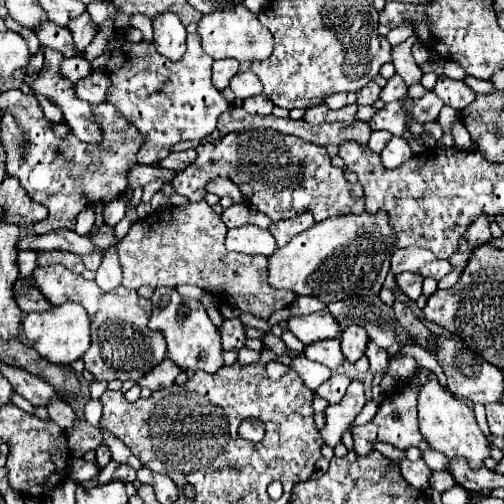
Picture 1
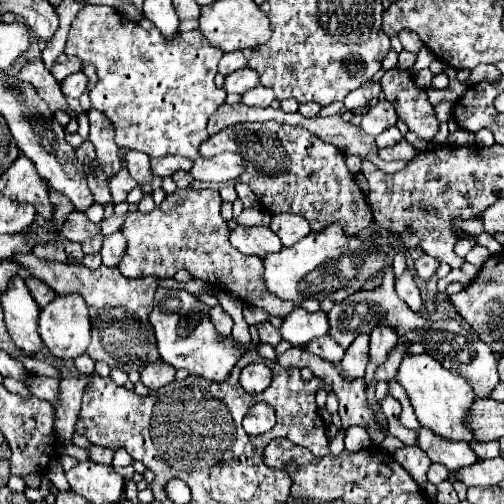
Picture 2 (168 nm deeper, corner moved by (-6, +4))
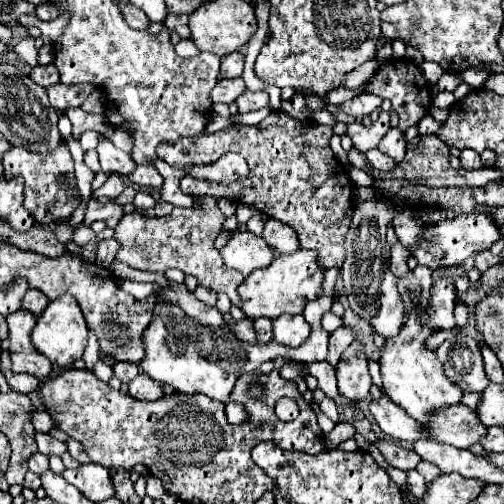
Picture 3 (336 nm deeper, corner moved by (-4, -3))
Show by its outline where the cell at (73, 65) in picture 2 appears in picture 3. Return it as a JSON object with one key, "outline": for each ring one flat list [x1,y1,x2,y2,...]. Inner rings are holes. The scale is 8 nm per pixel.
{"outline":[[51,63,51,65,37,65,35,69,31,69,31,79,41,85,41,87,49,87,49,85,55,85,59,83,59,77,57,75,57,65]]}

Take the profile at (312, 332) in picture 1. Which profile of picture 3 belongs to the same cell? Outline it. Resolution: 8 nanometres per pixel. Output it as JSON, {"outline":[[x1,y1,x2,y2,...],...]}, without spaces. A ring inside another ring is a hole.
{"outline":[[281,315,273,319,273,339,277,343,299,347,311,333,311,325,303,315]]}

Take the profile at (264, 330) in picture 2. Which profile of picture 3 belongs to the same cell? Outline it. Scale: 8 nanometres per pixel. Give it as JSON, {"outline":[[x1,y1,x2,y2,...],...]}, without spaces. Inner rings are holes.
{"outline":[[245,319,245,321,237,321,235,327,233,327,235,335,241,339,241,341,247,341,247,343,257,343,257,335,255,335,255,329,253,329,253,321,251,319]]}

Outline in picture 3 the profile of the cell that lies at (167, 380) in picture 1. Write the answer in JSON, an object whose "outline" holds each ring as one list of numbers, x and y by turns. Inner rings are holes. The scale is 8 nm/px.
{"outline":[[139,373,131,383,129,383,129,395,141,401,157,401,163,397,163,385,157,383,155,379,149,379,149,375]]}

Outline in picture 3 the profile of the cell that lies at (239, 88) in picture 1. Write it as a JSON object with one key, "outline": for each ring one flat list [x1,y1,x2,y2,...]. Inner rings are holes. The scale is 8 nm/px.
{"outline":[[243,77,237,79,221,79,213,91,211,91,211,99,215,103,233,103,237,99,237,95,241,95,245,91,245,81]]}

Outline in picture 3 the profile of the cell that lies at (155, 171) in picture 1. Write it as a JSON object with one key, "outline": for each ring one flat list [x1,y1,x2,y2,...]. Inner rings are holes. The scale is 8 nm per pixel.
{"outline":[[109,139,99,141,97,153,99,153,99,161,101,161,101,171,117,171,123,177,127,177,133,171,133,167,137,167,133,163,133,159,129,157,129,153,117,149]]}

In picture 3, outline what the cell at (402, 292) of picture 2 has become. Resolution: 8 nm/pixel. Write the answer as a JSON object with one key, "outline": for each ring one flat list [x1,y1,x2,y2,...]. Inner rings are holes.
{"outline":[[397,243,397,245,391,249,391,271,395,273,397,279,407,277,407,273,409,273,407,259,409,259,409,253,401,247,401,243]]}

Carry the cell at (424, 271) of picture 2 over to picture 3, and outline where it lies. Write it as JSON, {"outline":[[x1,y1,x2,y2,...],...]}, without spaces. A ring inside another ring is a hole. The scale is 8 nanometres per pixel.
{"outline":[[475,213,475,215,459,215,455,219,445,219,435,225,427,225,425,239,427,241,423,241,413,255,419,261,419,265,437,271,441,267,461,265,467,257,483,249,489,249,495,241,501,239,501,231,497,231,497,223,493,223,493,217,489,213]]}

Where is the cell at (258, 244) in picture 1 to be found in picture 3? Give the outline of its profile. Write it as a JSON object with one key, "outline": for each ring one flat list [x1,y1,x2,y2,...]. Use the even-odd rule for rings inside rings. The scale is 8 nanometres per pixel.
{"outline":[[237,231,221,249,221,257,227,267,237,269,247,277,253,269,267,267,273,261,273,251,263,237,257,237,249,231]]}

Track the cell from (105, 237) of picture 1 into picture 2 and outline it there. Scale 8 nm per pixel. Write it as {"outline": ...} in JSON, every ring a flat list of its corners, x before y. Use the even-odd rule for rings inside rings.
{"outline":[[73,210,69,216,67,216,67,222,63,224,63,228,59,230,59,234,63,234,67,240,73,240,73,242,83,242,95,234,101,234,99,230,99,224,93,224,85,212,77,212]]}

